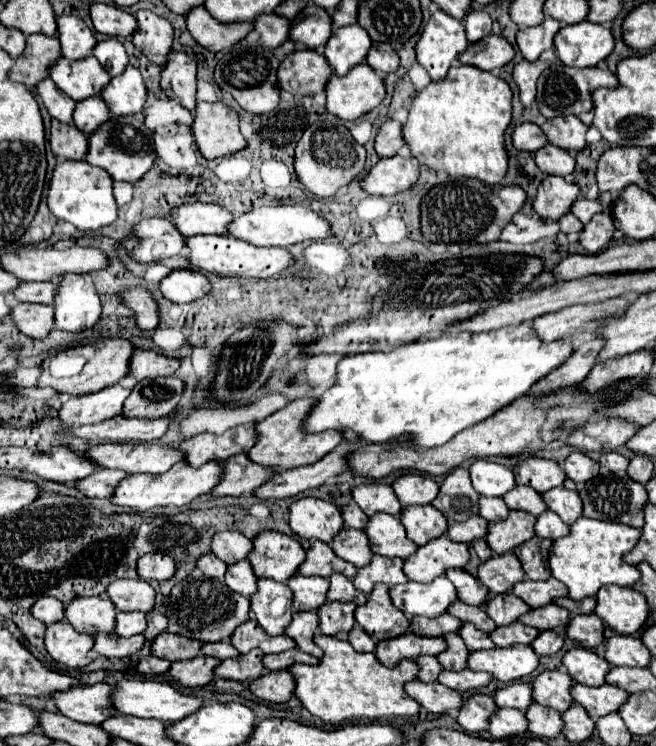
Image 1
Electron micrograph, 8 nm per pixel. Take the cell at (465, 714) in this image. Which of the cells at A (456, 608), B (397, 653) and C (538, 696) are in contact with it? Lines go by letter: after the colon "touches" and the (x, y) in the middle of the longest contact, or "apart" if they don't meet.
A: apart
B: apart
C: apart

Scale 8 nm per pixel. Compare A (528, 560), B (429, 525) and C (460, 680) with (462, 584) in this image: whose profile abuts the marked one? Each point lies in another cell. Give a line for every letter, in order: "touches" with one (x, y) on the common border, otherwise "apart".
A: apart
B: apart
C: apart

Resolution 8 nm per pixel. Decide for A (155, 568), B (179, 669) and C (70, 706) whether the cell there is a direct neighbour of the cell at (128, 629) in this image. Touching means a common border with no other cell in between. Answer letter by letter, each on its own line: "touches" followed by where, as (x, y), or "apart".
A: apart
B: apart
C: apart

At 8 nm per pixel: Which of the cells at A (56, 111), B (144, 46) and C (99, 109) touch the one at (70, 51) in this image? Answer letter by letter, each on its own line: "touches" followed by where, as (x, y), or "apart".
A: apart
B: apart
C: apart

